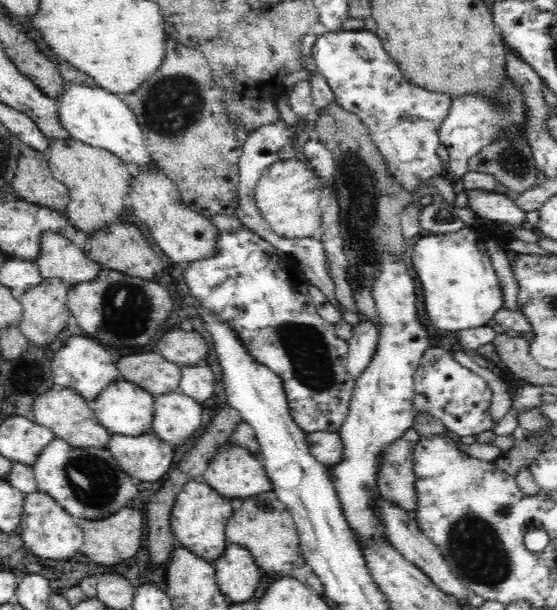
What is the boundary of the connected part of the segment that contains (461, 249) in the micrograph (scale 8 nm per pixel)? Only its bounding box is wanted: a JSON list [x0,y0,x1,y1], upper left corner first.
[412,219,513,331]

